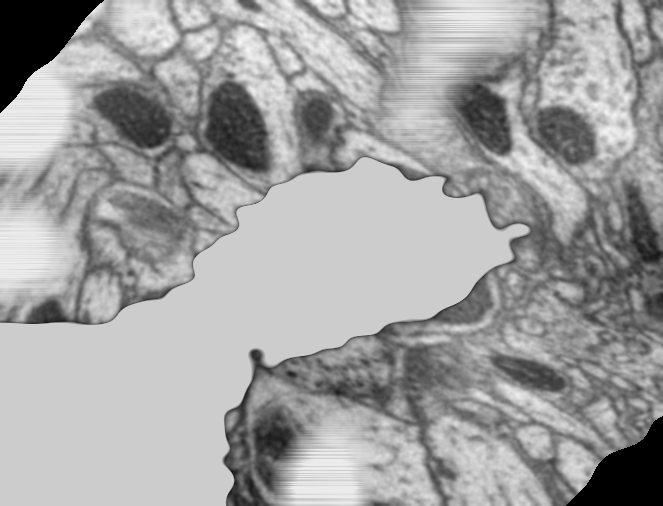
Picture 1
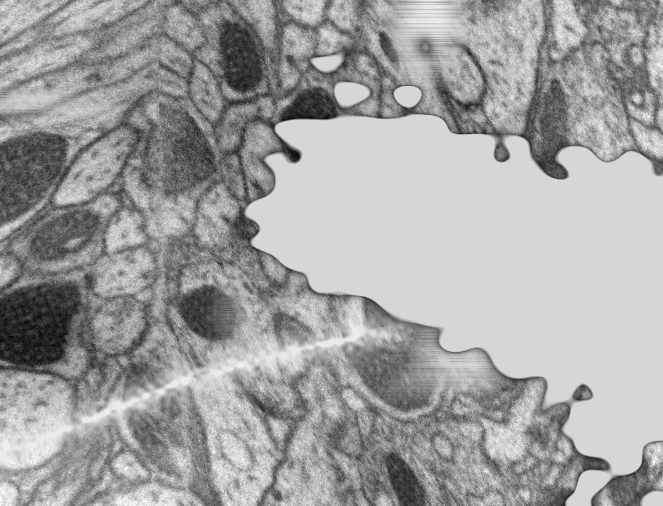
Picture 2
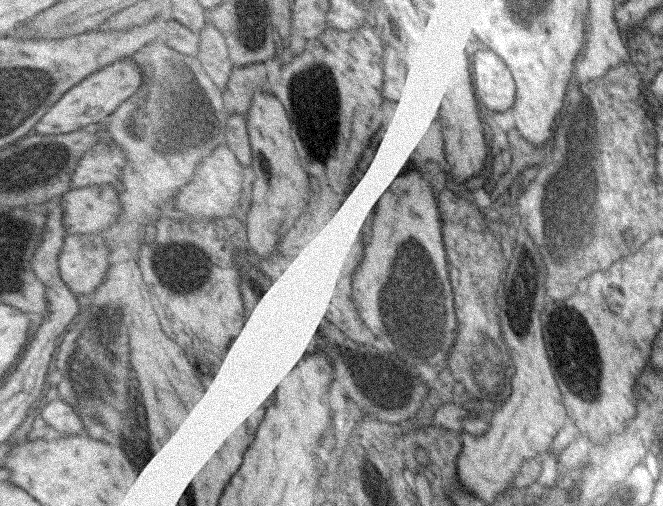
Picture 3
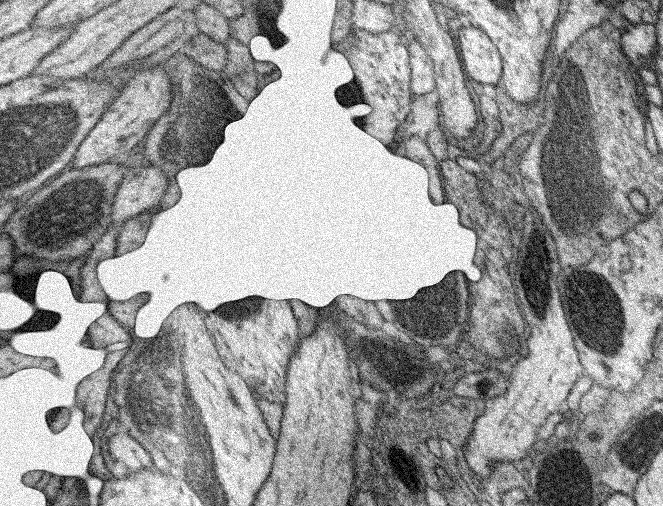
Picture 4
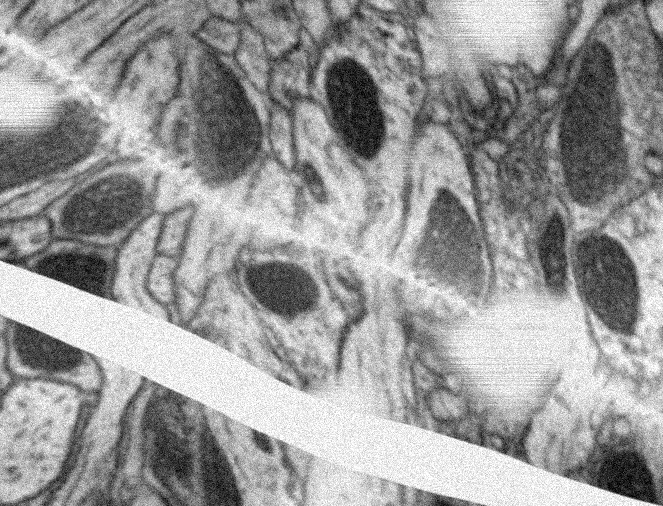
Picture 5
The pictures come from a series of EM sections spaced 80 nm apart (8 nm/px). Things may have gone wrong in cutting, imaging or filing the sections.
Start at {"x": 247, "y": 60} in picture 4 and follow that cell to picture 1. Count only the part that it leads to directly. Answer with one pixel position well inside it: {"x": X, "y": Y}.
{"x": 130, "y": 164}

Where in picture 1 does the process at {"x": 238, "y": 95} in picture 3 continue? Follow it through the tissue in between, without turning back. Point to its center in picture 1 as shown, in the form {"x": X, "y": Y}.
{"x": 172, "y": 183}

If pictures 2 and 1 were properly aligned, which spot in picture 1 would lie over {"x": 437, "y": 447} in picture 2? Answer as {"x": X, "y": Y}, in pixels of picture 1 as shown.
{"x": 534, "y": 330}

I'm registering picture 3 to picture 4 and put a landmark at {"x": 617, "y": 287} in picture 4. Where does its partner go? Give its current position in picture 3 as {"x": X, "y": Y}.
{"x": 599, "y": 329}

